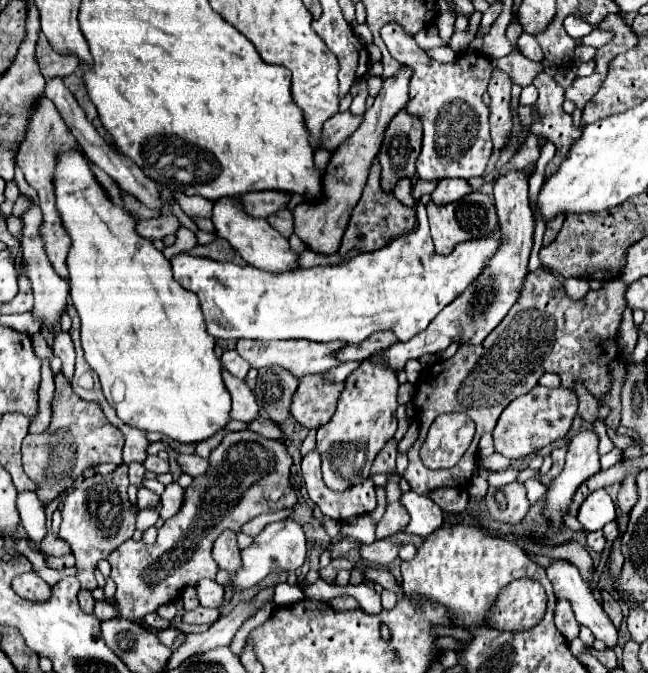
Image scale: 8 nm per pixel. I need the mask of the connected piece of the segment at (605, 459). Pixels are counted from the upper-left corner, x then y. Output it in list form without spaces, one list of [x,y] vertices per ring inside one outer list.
[[[614,448],[609,453],[601,456],[600,458],[601,468],[600,469],[605,470],[609,468],[610,466],[622,461],[623,458],[624,458],[623,451],[618,450],[617,448]]]

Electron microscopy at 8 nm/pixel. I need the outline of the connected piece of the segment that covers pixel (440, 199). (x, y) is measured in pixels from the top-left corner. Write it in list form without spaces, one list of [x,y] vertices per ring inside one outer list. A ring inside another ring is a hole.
[[[446,178],[446,180],[440,180],[436,190],[430,194],[432,202],[438,204],[438,206],[444,206],[444,204],[450,204],[454,200],[460,200],[464,198],[468,192],[472,192],[472,188],[468,186],[466,180],[460,180],[460,178]]]

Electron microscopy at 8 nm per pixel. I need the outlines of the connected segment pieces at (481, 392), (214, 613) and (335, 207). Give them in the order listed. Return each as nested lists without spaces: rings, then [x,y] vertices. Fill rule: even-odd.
[[[540,268],[526,276],[524,290],[512,310],[506,314],[506,320],[486,336],[478,346],[462,344],[458,352],[438,362],[420,374],[416,414],[420,418],[420,434],[414,446],[408,450],[408,470],[404,480],[416,494],[428,496],[430,490],[440,486],[462,488],[464,482],[470,482],[472,470],[478,462],[478,440],[482,434],[492,432],[502,410],[518,396],[530,392],[536,386],[536,380],[544,372],[554,372],[560,376],[562,388],[574,390],[576,382],[582,382],[586,390],[602,402],[602,396],[612,386],[610,362],[618,356],[618,332],[622,322],[622,312],[626,308],[626,284],[622,280],[604,282],[602,288],[590,290],[588,296],[580,302],[574,302],[566,296],[560,280],[548,270]],[[464,412],[476,424],[474,440],[462,460],[450,470],[430,470],[422,464],[418,450],[424,444],[426,432],[436,416]]]
[[[204,606],[184,612],[184,616],[182,616],[182,622],[186,622],[186,624],[214,624],[214,620],[218,620],[218,610],[210,610]]]
[[[404,66],[402,72],[398,72],[394,78],[386,78],[384,80],[384,86],[382,86],[380,94],[376,96],[376,102],[364,114],[362,126],[332,152],[332,158],[330,158],[330,162],[328,162],[328,166],[324,170],[322,200],[318,200],[318,202],[302,202],[302,204],[298,204],[292,210],[294,232],[314,252],[320,252],[320,254],[334,254],[334,252],[338,252],[340,240],[342,240],[344,230],[346,230],[348,220],[350,220],[350,212],[352,212],[354,204],[360,200],[362,188],[364,188],[366,178],[368,178],[370,164],[376,158],[376,154],[380,150],[380,144],[384,140],[384,132],[386,132],[390,120],[408,102],[408,82],[410,82],[410,76],[412,76],[412,68]]]

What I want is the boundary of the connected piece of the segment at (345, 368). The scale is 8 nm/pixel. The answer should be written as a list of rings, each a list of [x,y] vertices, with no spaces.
[[[344,362],[344,364],[340,364],[338,368],[326,372],[326,378],[332,380],[332,382],[342,382],[342,380],[346,380],[358,366],[360,366],[360,364],[356,364],[356,362]]]

